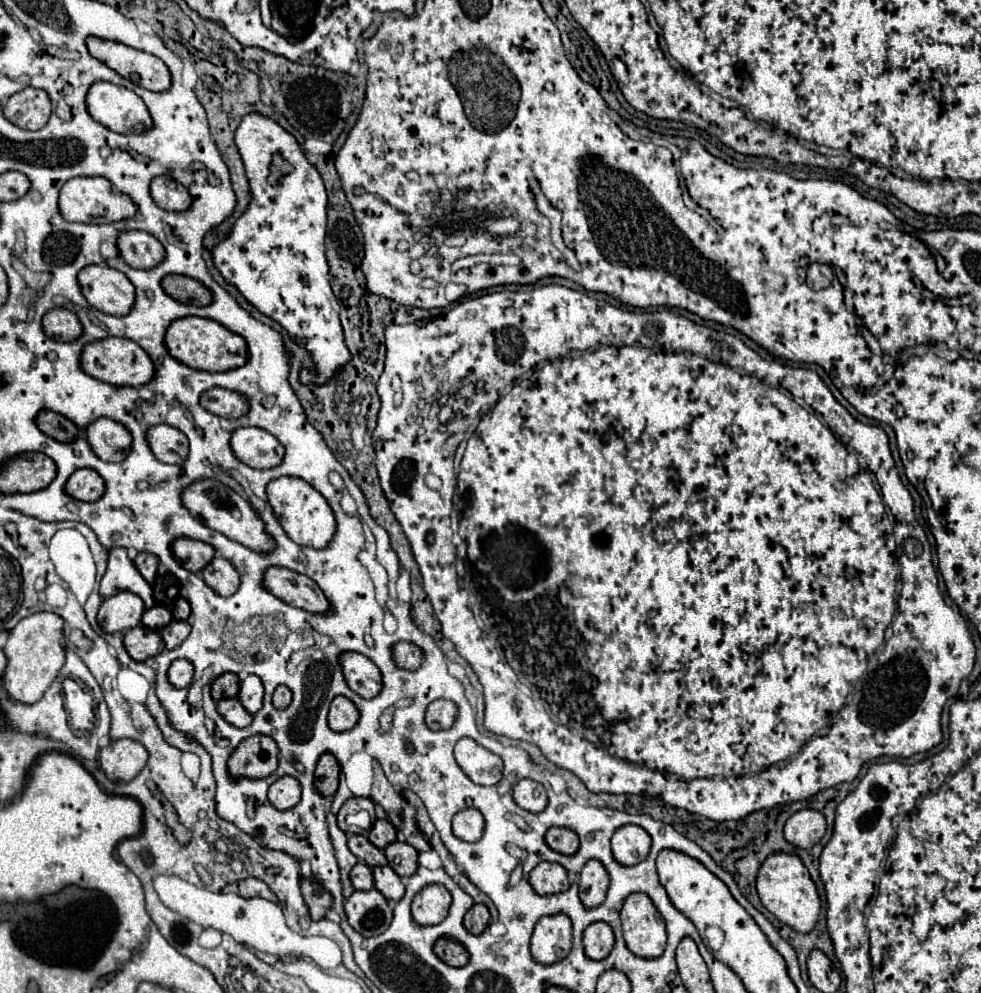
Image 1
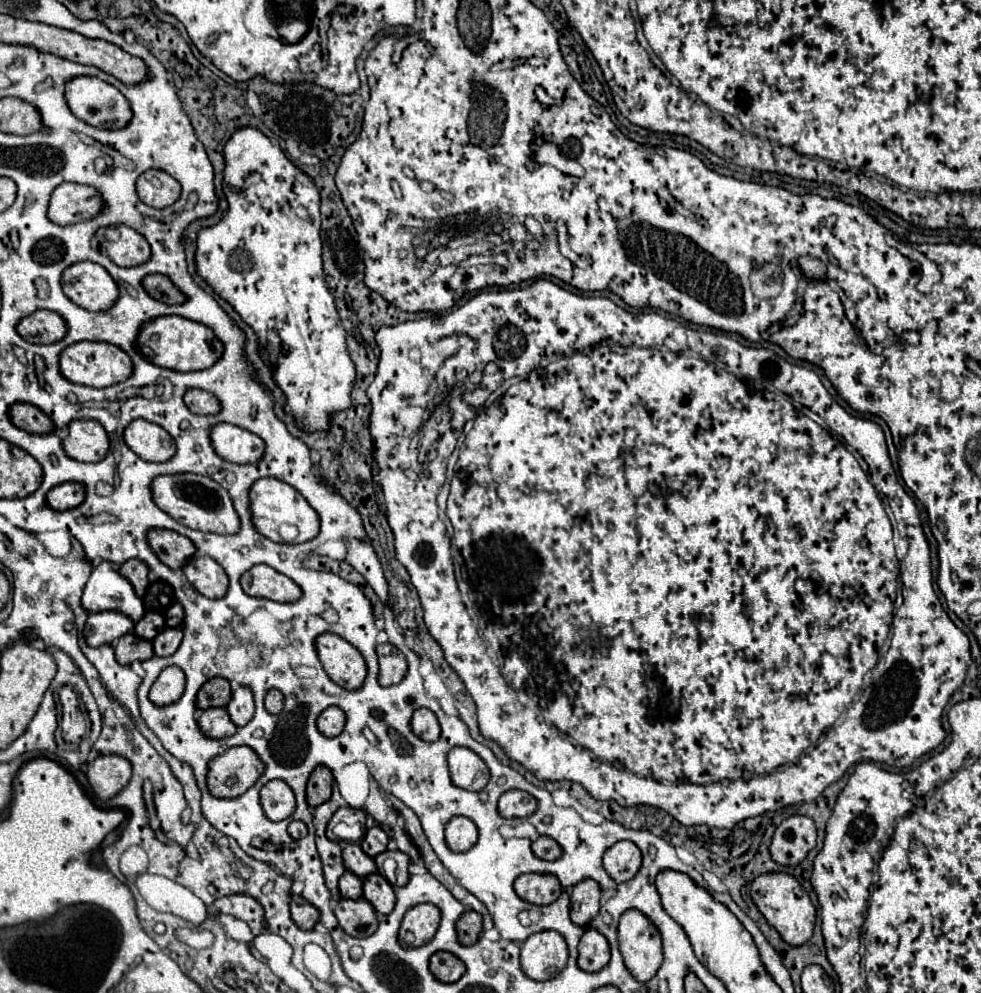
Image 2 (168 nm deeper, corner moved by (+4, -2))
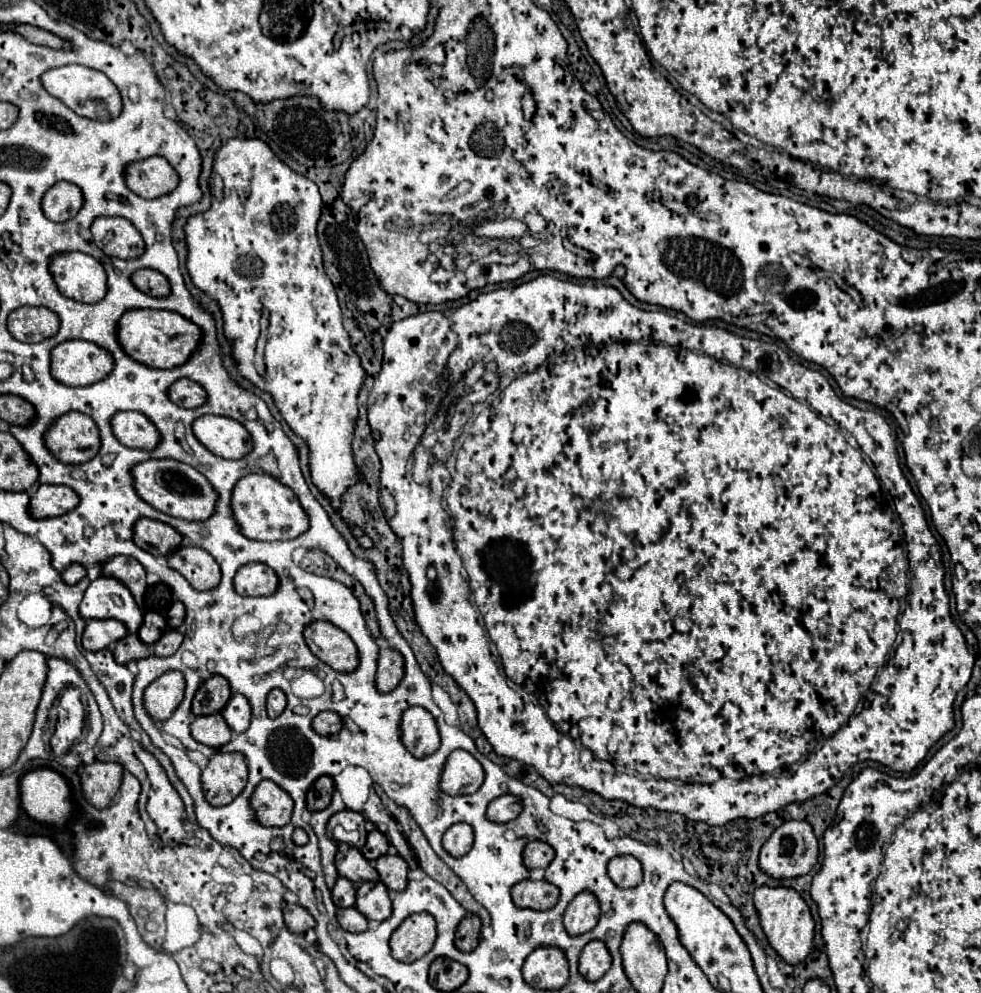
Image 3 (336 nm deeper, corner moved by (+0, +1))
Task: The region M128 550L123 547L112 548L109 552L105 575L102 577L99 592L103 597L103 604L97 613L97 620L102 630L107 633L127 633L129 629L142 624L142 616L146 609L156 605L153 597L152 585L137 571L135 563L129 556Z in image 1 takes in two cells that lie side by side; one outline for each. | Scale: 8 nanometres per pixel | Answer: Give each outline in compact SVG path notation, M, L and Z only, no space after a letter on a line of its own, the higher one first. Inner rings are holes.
M123 547L112 548L109 552L105 575L102 577L99 592L104 598L115 596L119 592L133 592L144 602L145 609L156 605L153 597L152 585L137 571L135 563Z
M124 591L103 599L97 620L104 632L119 632L124 635L129 629L142 624L141 620L145 612L143 600L133 592Z

